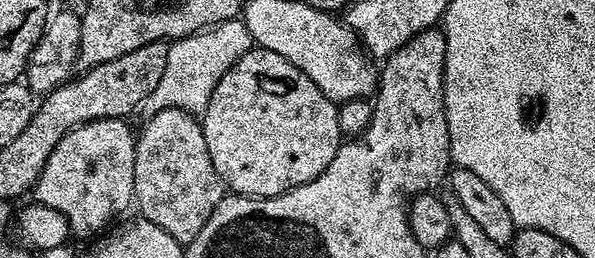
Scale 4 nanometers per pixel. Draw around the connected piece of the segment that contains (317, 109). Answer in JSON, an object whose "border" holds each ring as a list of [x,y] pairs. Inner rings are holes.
{"border":[[[254,46],[222,74],[208,106],[202,113],[202,127],[214,170],[237,196],[280,196],[322,174],[340,149],[337,105],[322,94],[298,68],[272,50]]]}

